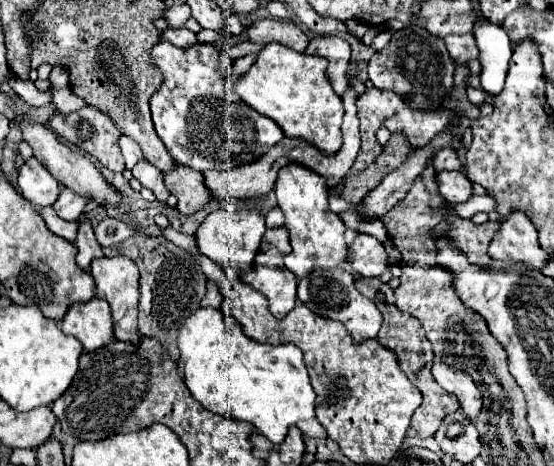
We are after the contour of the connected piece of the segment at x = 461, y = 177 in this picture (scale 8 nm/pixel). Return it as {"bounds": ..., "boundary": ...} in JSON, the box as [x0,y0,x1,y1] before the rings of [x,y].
{"bounds":[435,171,473,205],"boundary":[[[441,171],[437,173],[435,181],[439,185],[439,193],[451,205],[465,203],[473,193],[473,185],[463,171]]]}

